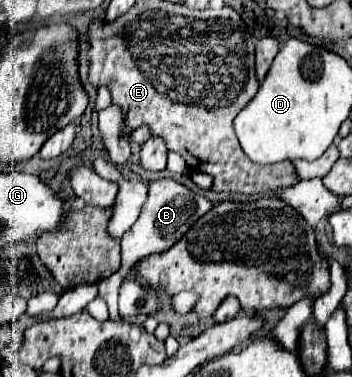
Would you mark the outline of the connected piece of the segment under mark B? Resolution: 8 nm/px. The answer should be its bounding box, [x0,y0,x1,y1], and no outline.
[97,179,212,321]

